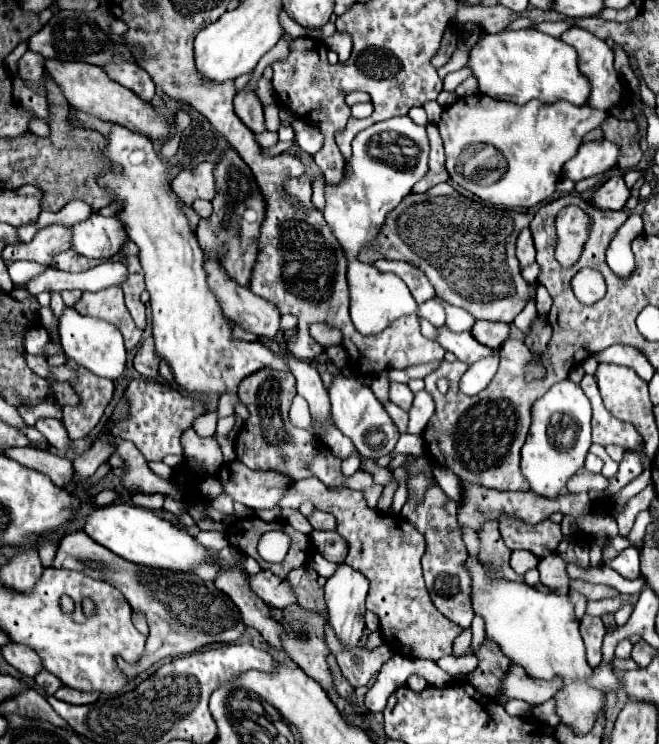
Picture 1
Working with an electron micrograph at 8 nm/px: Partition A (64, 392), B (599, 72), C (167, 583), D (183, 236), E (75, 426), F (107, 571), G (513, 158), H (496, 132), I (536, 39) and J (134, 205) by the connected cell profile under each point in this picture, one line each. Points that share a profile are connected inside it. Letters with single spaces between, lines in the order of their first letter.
A
B
C F
D J
E
G H
I

